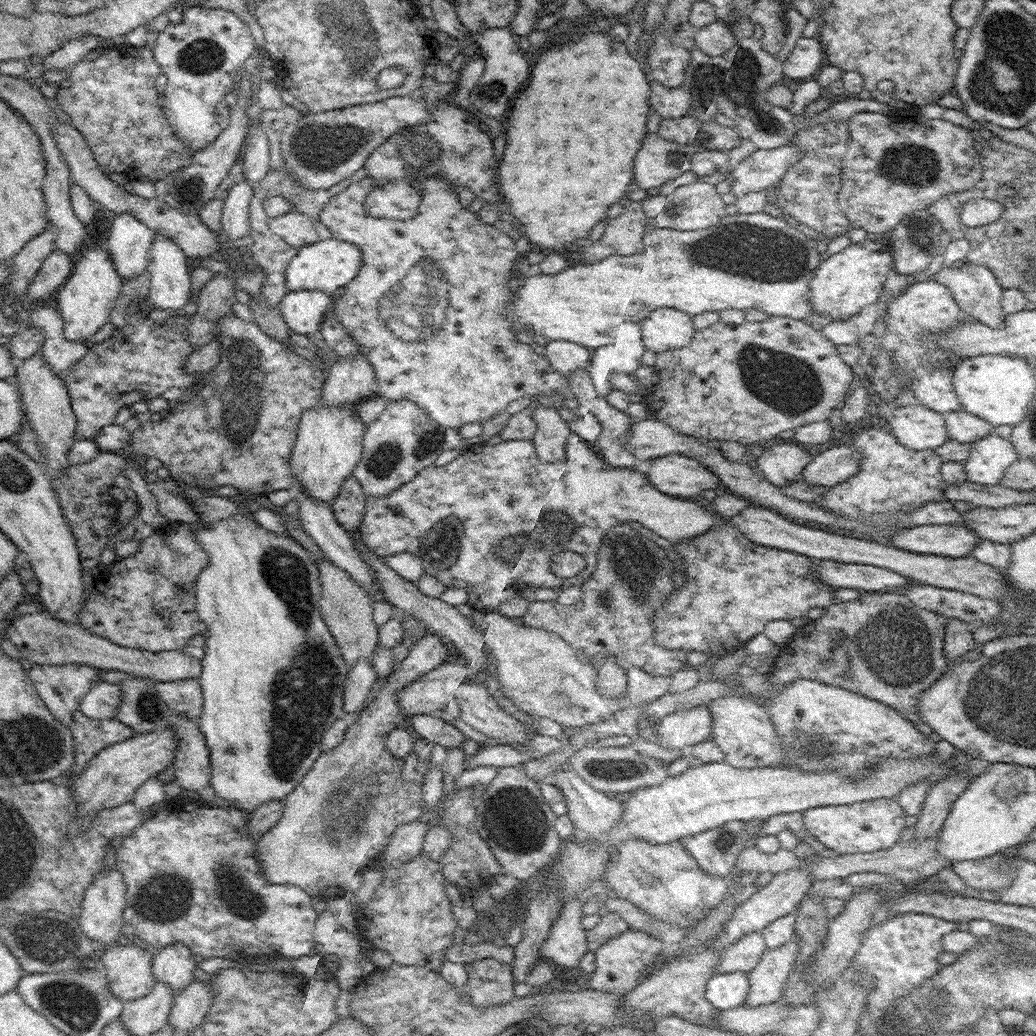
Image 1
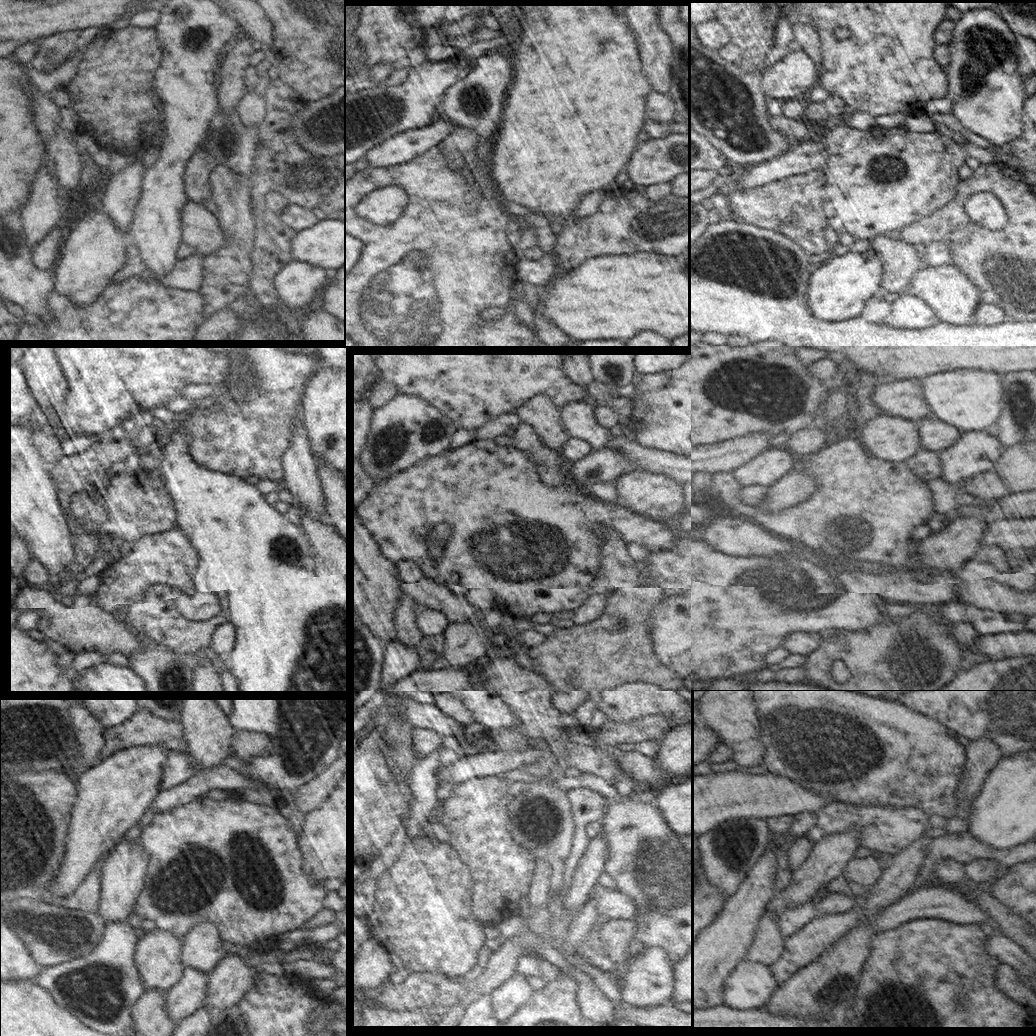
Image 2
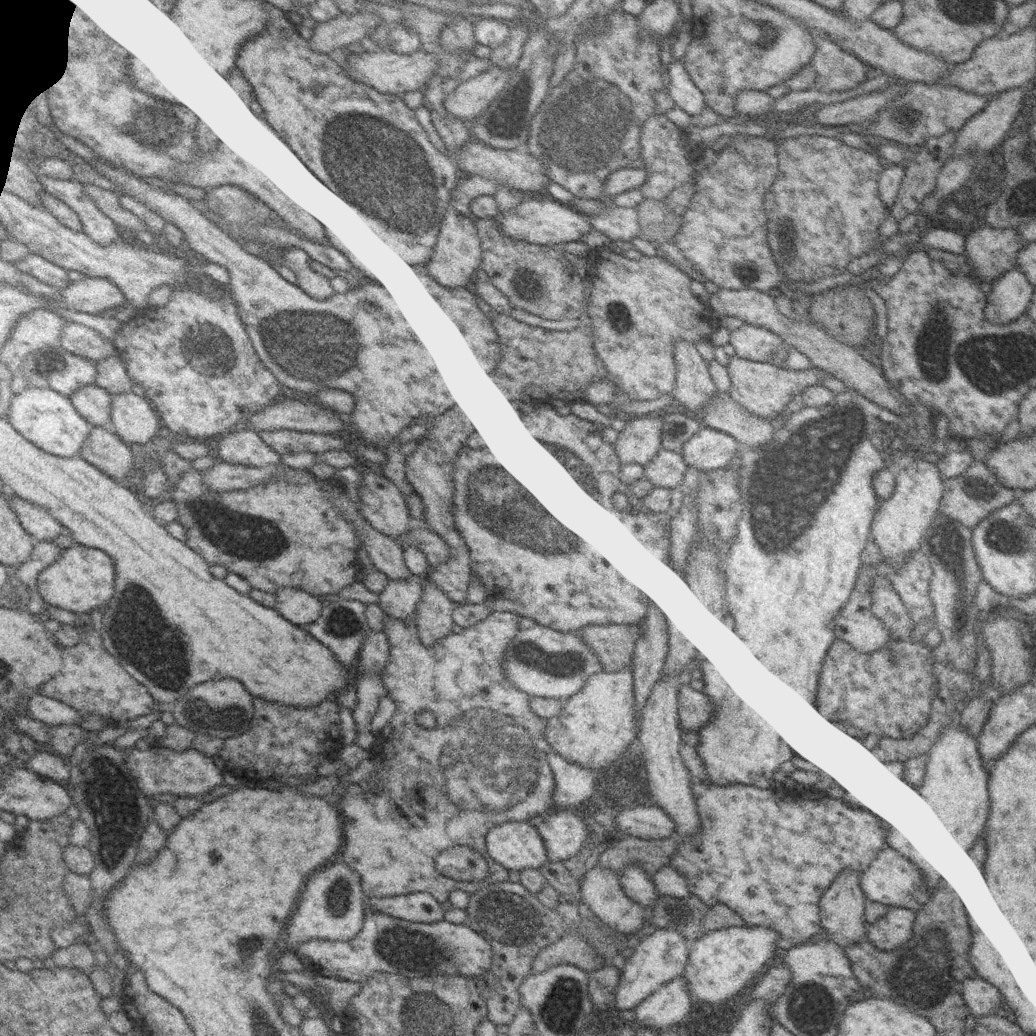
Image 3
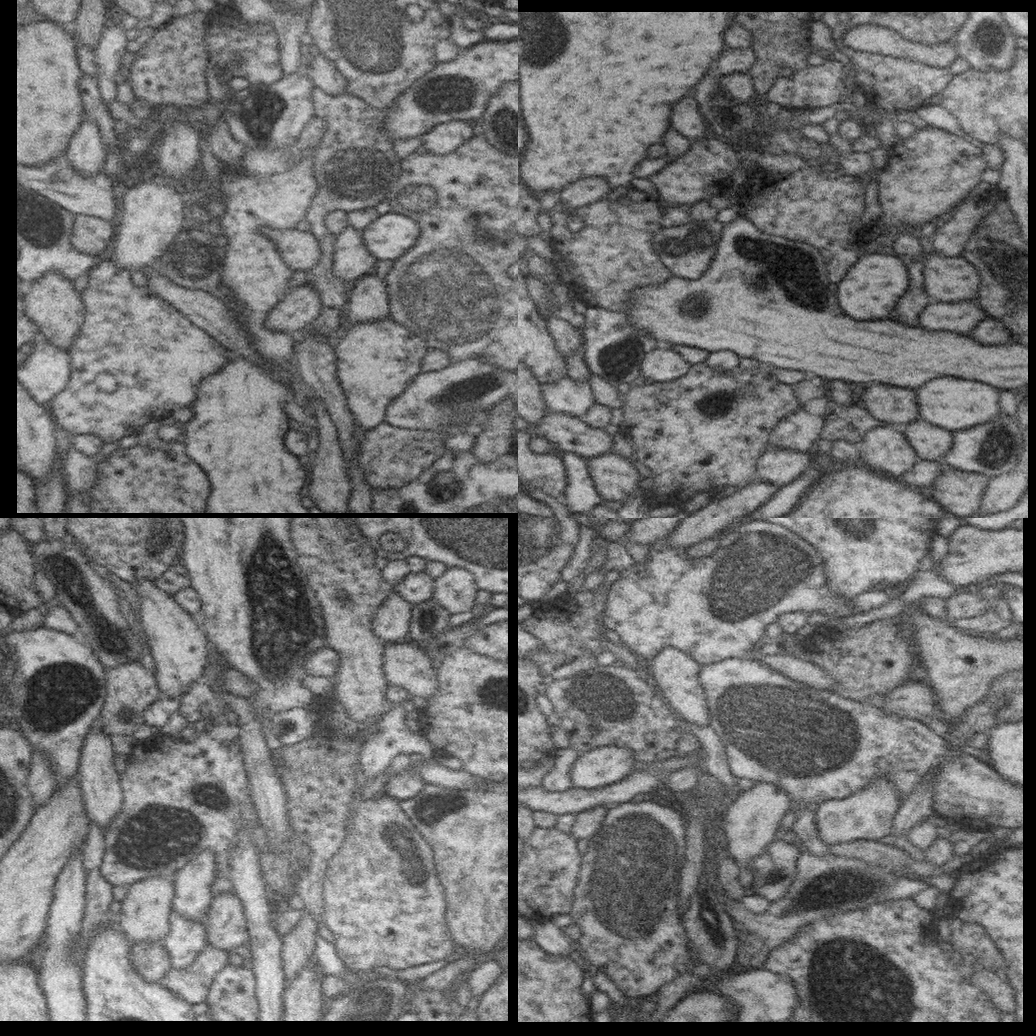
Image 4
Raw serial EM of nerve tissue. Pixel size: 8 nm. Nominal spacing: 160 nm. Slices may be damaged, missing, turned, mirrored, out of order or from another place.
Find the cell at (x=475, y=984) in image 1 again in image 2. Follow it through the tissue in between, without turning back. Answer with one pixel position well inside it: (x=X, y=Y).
(x=512, y=994)

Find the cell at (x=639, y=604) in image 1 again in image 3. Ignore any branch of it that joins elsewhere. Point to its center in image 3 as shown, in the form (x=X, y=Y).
(x=556, y=366)

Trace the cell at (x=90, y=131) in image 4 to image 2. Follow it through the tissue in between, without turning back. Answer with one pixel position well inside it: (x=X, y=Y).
(x=43, y=213)

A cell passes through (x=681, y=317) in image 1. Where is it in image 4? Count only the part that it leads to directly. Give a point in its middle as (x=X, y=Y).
(x=661, y=366)

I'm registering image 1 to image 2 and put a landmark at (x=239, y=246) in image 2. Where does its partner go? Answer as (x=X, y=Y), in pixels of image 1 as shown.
(x=251, y=263)

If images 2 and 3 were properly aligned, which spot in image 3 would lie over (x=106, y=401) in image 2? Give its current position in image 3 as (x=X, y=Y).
(x=808, y=827)

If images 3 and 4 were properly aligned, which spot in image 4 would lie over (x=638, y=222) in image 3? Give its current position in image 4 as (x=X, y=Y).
(x=543, y=803)

